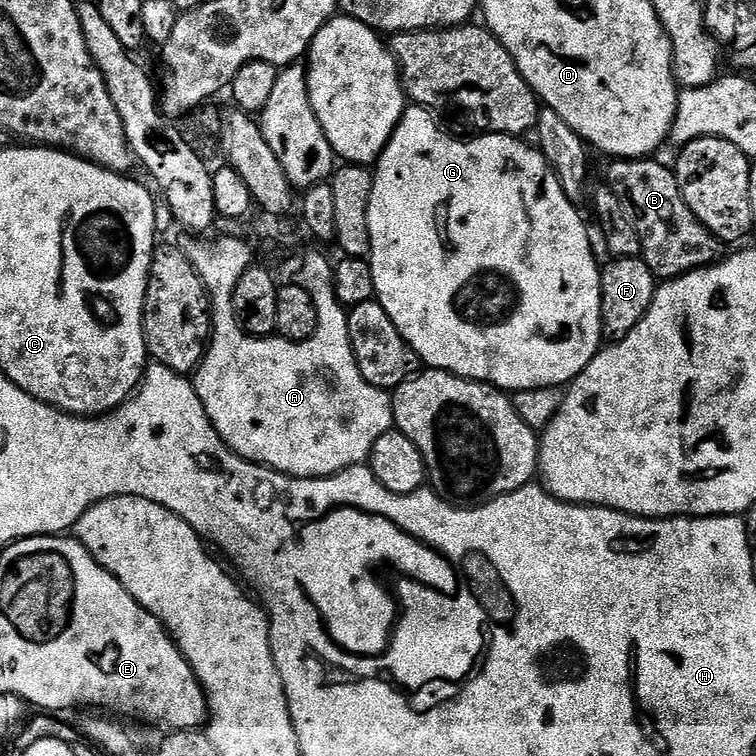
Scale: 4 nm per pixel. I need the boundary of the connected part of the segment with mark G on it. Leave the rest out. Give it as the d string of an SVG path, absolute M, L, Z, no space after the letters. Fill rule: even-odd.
M405 107L400 125L394 130L384 153L374 164L370 194L370 263L374 270L375 299L390 314L390 322L398 326L398 334L424 360L429 369L453 372L464 380L478 380L509 393L534 390L542 386L564 388L576 379L596 357L602 347L601 265L596 265L588 228L580 217L581 209L566 198L554 170L546 162L539 147L523 144L515 136L476 134L473 140L455 140L436 125L427 107Z

